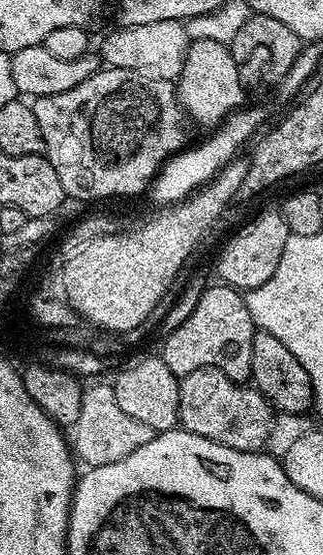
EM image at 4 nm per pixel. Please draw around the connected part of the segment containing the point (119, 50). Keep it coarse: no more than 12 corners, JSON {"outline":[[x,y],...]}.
{"outline":[[171,19],[117,27],[110,69],[176,82],[191,42]]}

